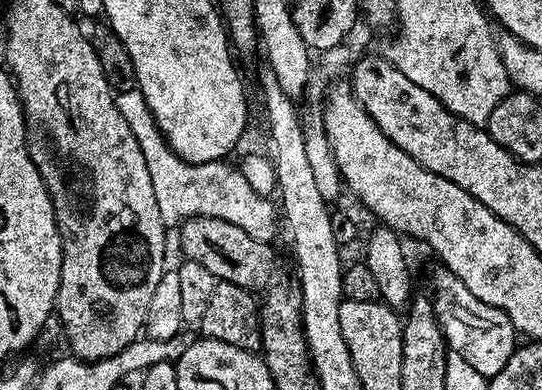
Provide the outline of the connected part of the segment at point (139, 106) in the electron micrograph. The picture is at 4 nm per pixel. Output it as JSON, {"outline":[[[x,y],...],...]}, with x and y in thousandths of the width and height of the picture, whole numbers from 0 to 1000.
{"outline":[[[221,233],[210,246],[221,279],[221,300],[236,310],[244,341],[251,341],[251,362],[258,362],[258,382],[266,390],[266,413],[273,413],[273,438],[288,464],[292,523],[301,546],[314,541],[327,556],[375,551],[376,556],[406,556],[406,567],[428,567],[441,587],[450,587],[458,608],[472,608],[472,618],[504,626],[506,600],[517,582],[517,551],[496,508],[465,485],[450,459],[437,426],[423,428],[423,415],[345,418],[341,408],[314,382],[299,346],[299,333],[284,308],[284,292],[273,279],[260,233]]]}

